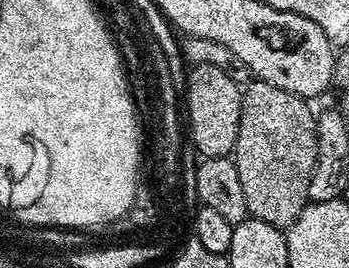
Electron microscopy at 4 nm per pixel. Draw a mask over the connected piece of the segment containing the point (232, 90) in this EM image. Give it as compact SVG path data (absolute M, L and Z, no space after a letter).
M195 64L188 69L183 87L183 108L185 112L189 111L188 135L189 132L193 135L193 144L201 151L202 157L229 156L232 153L236 144L236 134L239 133L241 95L242 89L216 66Z

